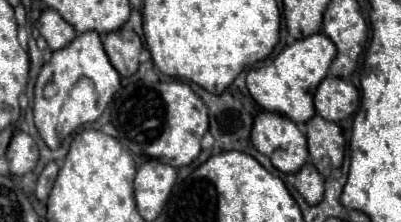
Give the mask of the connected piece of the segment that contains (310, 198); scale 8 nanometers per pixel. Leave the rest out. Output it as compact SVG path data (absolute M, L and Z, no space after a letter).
M307 162L307 164L297 172L295 188L299 190L299 194L305 198L305 202L307 202L309 206L315 206L315 204L321 202L325 184L323 184L323 178L319 176L317 168L315 168L311 162Z

